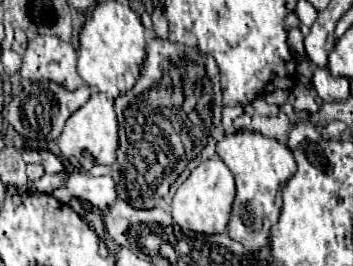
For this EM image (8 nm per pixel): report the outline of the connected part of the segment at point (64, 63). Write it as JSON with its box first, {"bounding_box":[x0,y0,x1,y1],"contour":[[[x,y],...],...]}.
{"bounding_box":[19,36,83,88],"contour":[[[35,36],[27,44],[19,74],[27,80],[53,80],[65,88],[77,88],[83,80],[75,64],[77,52],[71,44],[57,36]]]}

